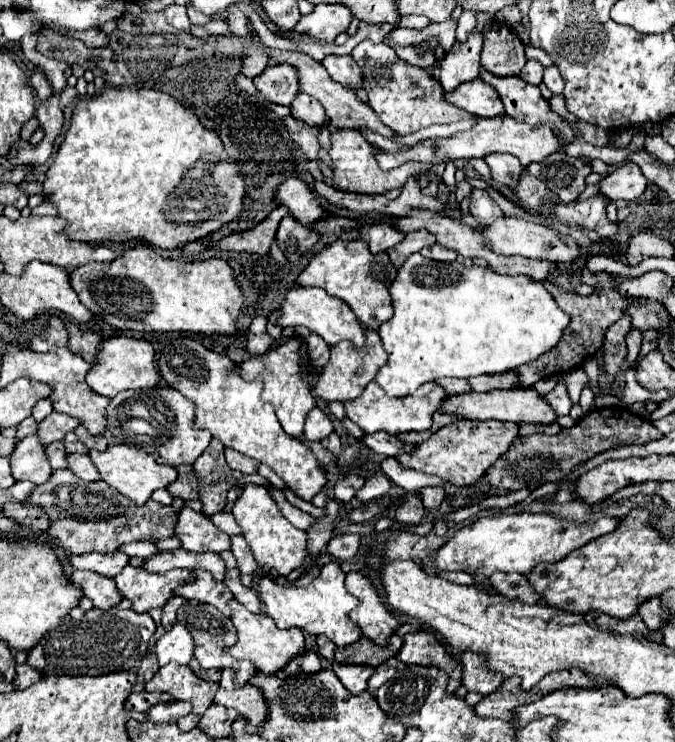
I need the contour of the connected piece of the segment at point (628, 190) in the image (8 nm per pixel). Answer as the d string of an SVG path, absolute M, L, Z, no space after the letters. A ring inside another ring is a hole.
M626 162L598 182L600 194L608 200L634 200L646 190L646 176L634 162Z

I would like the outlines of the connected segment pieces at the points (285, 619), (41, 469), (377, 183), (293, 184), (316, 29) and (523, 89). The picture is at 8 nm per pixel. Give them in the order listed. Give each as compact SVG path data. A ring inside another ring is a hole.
M330 562L322 568L320 576L304 588L296 586L280 586L272 582L268 576L262 576L258 580L258 594L264 604L264 610L270 614L270 618L276 622L280 628L290 628L296 626L308 634L326 634L336 646L348 646L360 640L360 628L348 618L348 612L358 606L358 600L348 594L344 586L344 572L340 570L338 562Z
M28 436L16 442L10 456L10 466L16 480L28 480L32 484L42 484L52 474L52 468L44 454L44 446L36 436Z
M334 130L330 134L330 160L332 160L332 186L336 190L344 190L344 192L356 192L356 194L384 194L392 188L402 188L404 182L410 176L418 176L420 172L428 170L428 164L420 164L420 162L406 162L394 170L380 170L376 158L374 158L374 150L370 144L358 130Z
M288 178L286 182L282 182L276 188L276 200L278 204L288 206L290 214L306 226L310 226L324 214L324 208L316 200L316 194L298 178Z
M318 4L314 12L302 16L296 24L296 32L306 34L320 42L334 42L338 34L346 32L352 22L352 12L340 4Z
M480 70L480 78L484 78L484 82L492 84L498 90L508 116L530 126L556 126L556 130L560 130L560 138L564 138L566 144L572 144L576 140L570 124L550 110L550 104L542 98L538 86L524 82L520 76L500 78L486 70Z

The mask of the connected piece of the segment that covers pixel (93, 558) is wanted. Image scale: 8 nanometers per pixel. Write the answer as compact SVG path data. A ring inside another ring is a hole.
M120 550L110 552L110 554L98 554L98 552L72 554L68 564L70 564L70 568L74 568L74 570L92 570L92 572L96 572L96 574L114 578L114 576L120 574L120 570L128 564L128 556L122 554Z

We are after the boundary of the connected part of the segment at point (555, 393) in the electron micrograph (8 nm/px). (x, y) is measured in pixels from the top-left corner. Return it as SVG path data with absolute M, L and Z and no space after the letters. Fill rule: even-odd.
M556 384L556 388L544 396L544 400L552 406L552 410L556 414L568 414L570 412L570 406L572 406L572 400L566 396L566 386L564 384Z

